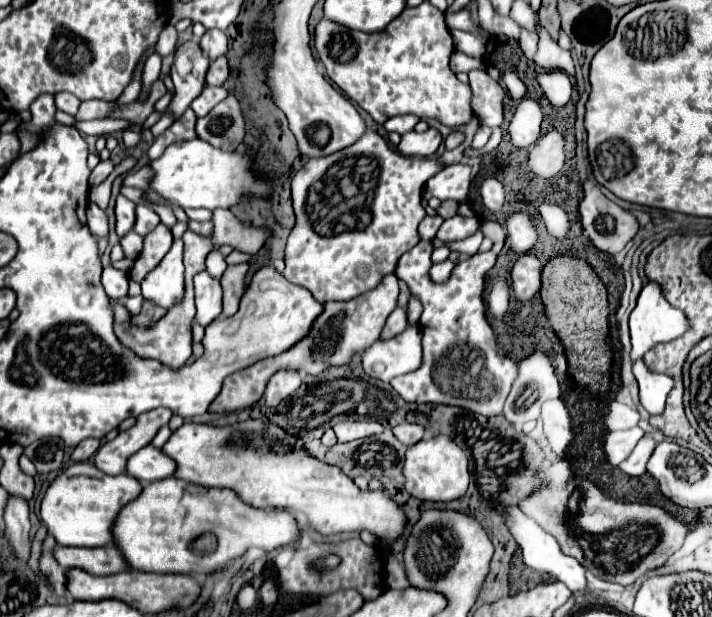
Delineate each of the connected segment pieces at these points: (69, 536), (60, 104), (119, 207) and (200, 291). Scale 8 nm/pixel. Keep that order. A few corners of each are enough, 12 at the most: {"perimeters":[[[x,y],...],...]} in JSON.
{"perimeters":[[[77,462],[49,484],[41,520],[59,546],[107,546],[143,486]],[[61,92],[55,96],[57,110],[75,116],[81,102]],[[117,196],[117,236],[135,226],[135,204]],[[195,276],[195,322],[203,328],[221,314],[221,284]]]}

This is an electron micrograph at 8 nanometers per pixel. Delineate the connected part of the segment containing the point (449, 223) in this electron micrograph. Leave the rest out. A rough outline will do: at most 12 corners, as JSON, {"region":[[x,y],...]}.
{"region":[[475,216],[447,218],[437,238],[461,240],[479,228]]}

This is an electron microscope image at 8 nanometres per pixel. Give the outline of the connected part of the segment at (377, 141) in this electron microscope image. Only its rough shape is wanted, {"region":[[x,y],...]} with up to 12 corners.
{"region":[[375,130],[291,180],[283,276],[351,300],[395,272],[445,164]]}

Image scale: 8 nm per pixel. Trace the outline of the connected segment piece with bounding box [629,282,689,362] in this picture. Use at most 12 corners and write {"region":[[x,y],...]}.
{"region":[[649,282],[629,316],[631,362],[689,330]]}

